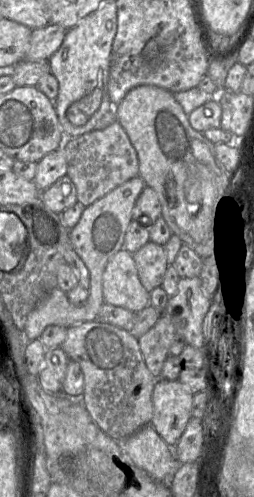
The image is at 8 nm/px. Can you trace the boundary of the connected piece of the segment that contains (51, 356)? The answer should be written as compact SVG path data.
M61 347L46 350L41 371L37 376L44 391L50 394L61 393L69 361Z

